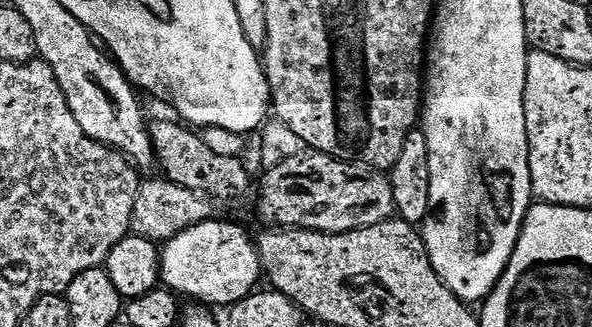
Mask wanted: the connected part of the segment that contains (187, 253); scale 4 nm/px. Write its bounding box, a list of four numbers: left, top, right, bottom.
[160,219,263,307]

